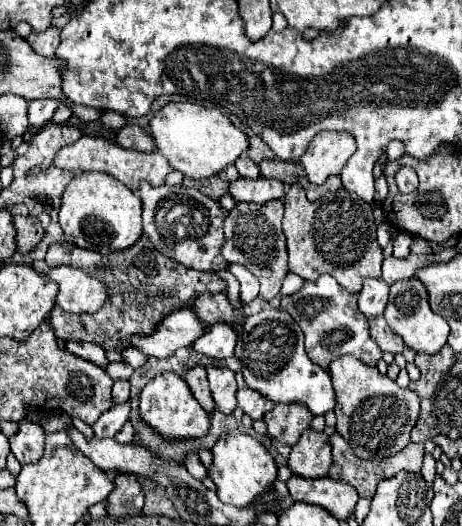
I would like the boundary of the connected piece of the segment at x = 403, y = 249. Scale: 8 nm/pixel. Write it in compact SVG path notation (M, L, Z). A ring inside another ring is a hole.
M400 232L394 240L394 256L406 258L410 254L410 244L412 244L412 236L406 234L406 232Z

